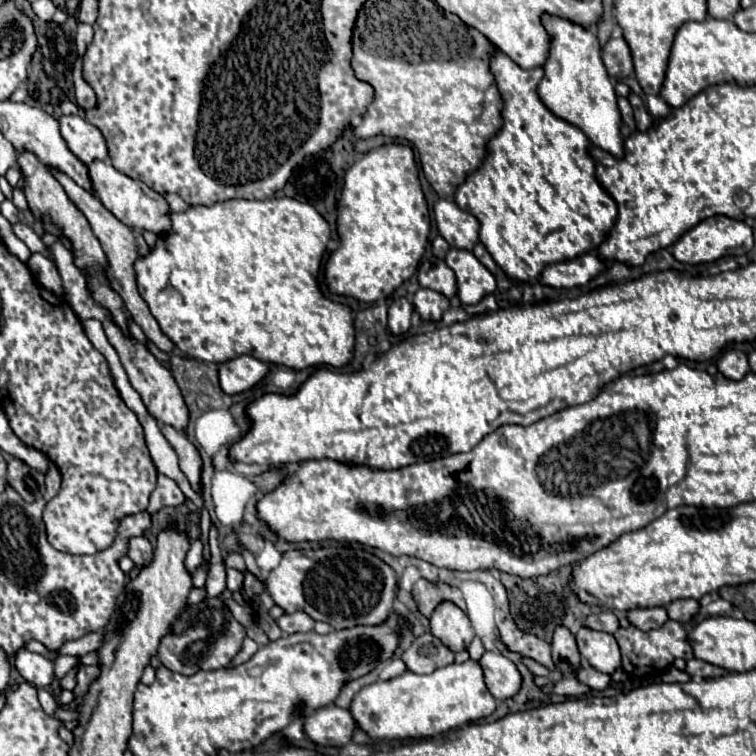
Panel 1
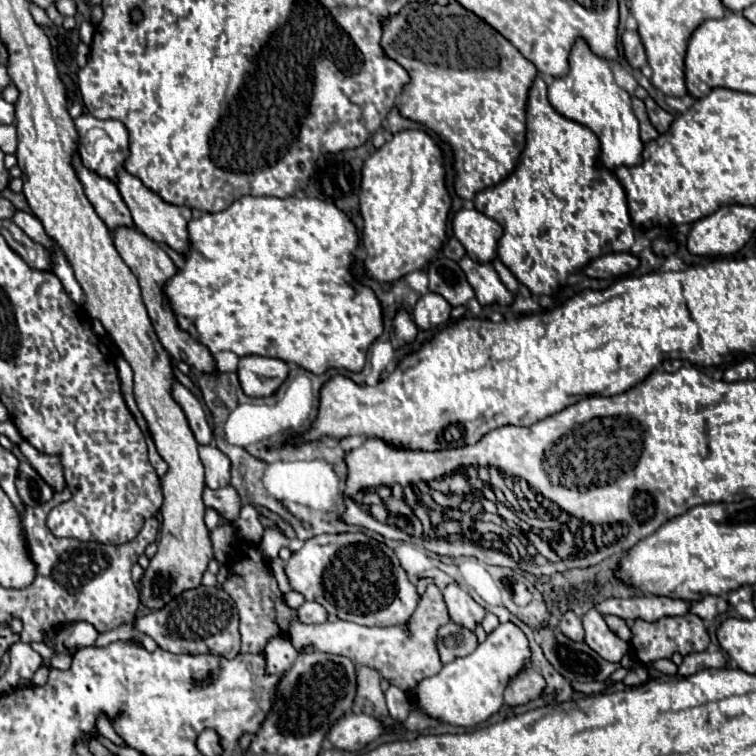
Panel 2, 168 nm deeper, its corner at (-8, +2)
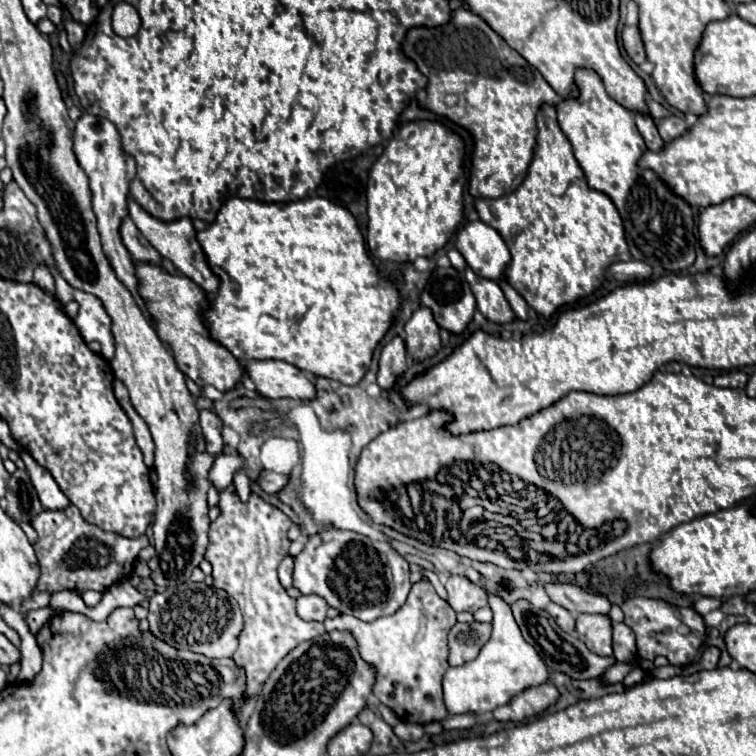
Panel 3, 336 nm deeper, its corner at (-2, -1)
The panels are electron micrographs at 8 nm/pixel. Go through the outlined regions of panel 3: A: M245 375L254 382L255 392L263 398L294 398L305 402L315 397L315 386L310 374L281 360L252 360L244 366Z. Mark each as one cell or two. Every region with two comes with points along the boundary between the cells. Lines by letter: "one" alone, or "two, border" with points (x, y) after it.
A: one

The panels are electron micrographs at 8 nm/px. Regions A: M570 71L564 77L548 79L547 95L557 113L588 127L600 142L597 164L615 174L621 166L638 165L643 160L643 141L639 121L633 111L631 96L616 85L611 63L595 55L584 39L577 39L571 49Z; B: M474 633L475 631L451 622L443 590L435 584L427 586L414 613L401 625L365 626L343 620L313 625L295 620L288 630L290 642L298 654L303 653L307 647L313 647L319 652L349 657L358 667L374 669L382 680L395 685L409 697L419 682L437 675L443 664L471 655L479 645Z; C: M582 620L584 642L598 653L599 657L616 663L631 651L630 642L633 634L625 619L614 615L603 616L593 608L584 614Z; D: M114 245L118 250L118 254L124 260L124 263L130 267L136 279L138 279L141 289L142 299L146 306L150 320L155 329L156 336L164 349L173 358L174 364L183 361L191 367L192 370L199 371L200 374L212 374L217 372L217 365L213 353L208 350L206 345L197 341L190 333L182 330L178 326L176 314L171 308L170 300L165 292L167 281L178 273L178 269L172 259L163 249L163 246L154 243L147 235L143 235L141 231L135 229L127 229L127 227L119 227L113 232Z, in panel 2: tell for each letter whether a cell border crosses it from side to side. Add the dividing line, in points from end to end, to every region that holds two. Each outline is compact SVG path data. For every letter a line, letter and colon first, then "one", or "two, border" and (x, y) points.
A: one
B: two, border (450, 622), (445, 624), (436, 635), (437, 651), (443, 663)
C: two, border (605, 616), (604, 620), (607, 626), (629, 643)
D: one

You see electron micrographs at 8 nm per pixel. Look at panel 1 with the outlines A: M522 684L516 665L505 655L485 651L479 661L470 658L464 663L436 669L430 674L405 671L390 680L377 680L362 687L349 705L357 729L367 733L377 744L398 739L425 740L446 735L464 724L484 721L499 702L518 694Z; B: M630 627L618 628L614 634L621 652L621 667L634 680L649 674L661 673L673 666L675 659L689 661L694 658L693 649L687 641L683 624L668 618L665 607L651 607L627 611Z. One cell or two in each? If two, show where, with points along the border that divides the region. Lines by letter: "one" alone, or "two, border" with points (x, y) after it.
A: two, border (479, 661), (478, 664), (485, 687), (498, 702)
B: two, border (669, 618), (661, 625), (649, 630), (641, 630), (631, 624)

